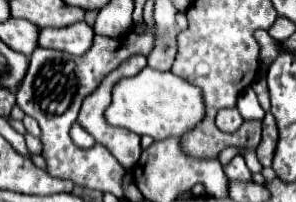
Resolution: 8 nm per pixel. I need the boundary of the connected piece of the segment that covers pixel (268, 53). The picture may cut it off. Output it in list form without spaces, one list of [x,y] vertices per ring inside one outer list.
[[[258,29],[258,31],[254,33],[254,39],[256,39],[258,45],[260,45],[260,61],[262,61],[264,65],[270,65],[270,63],[274,61],[274,57],[280,53],[280,43],[274,41],[274,39],[268,35],[268,31],[264,31],[264,29]]]

